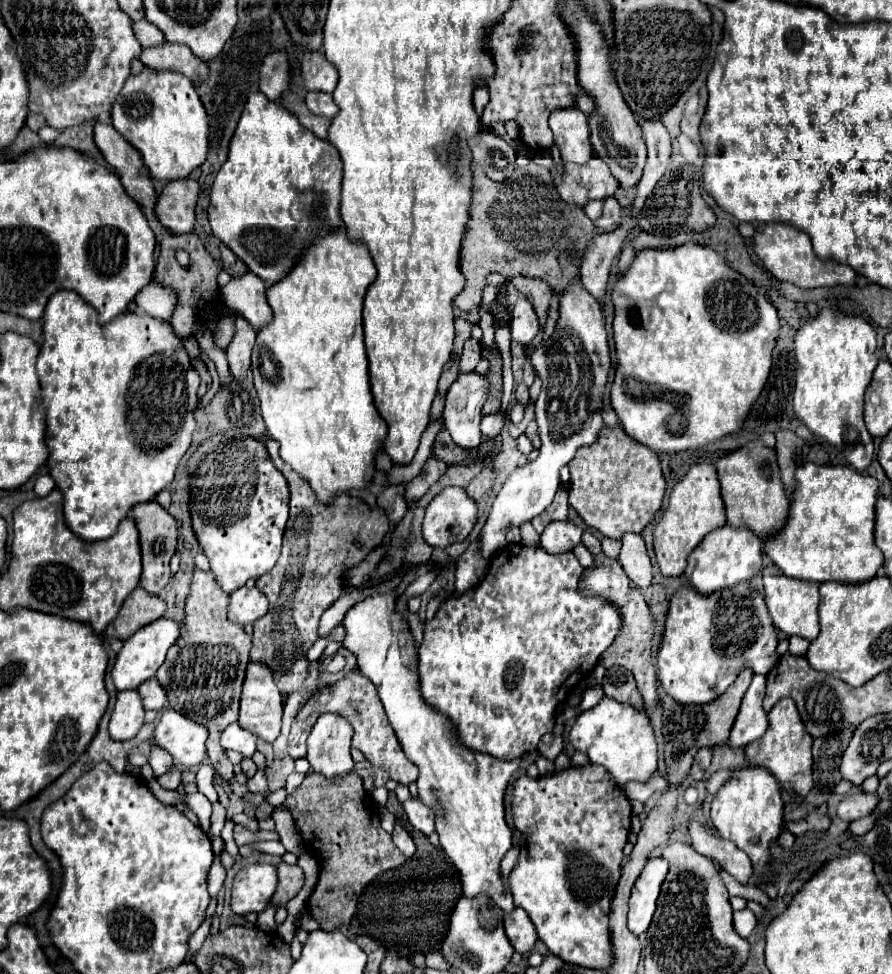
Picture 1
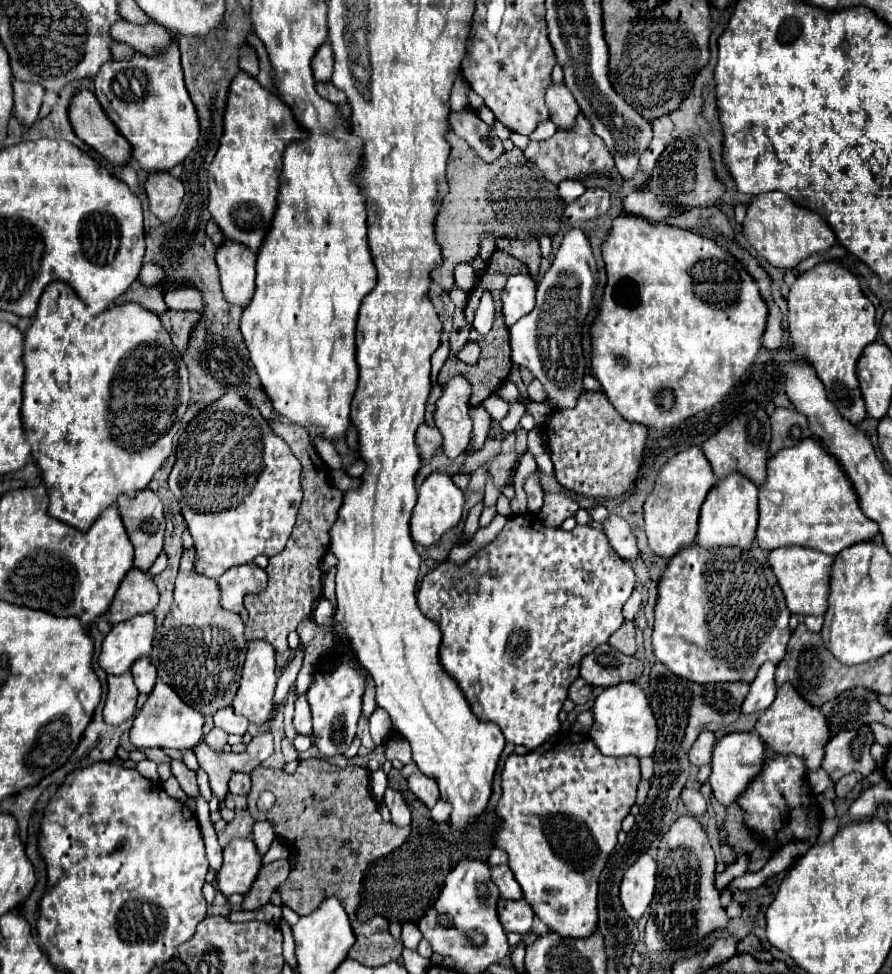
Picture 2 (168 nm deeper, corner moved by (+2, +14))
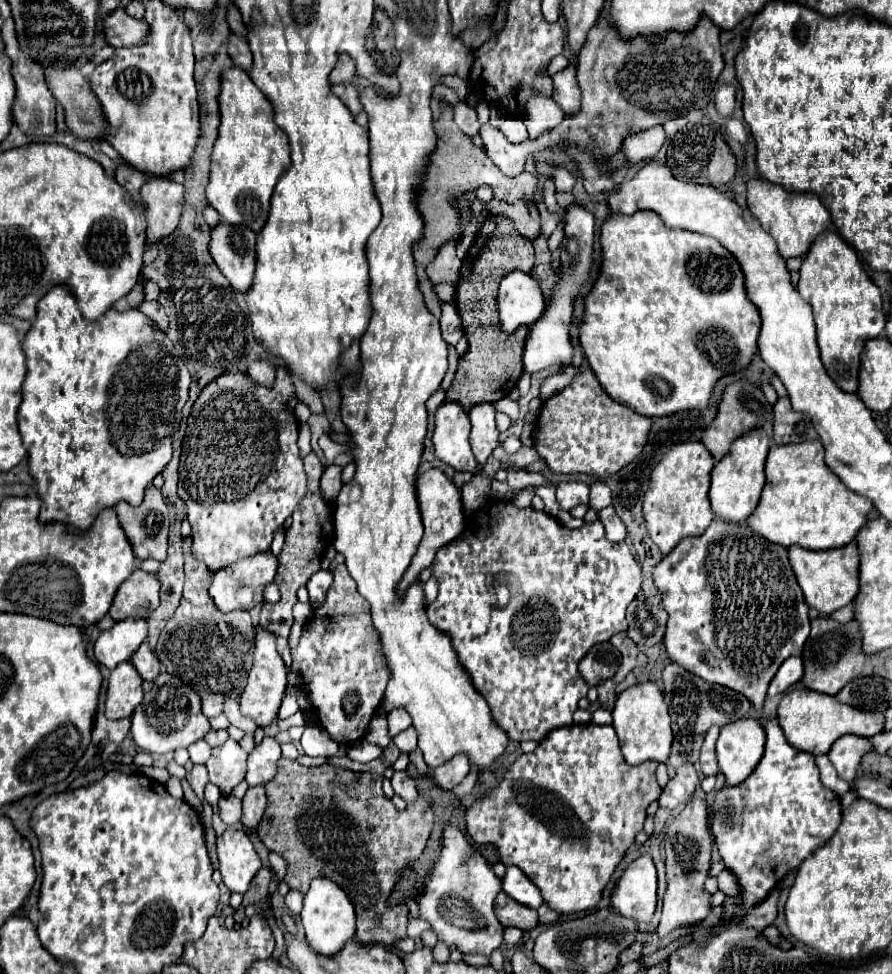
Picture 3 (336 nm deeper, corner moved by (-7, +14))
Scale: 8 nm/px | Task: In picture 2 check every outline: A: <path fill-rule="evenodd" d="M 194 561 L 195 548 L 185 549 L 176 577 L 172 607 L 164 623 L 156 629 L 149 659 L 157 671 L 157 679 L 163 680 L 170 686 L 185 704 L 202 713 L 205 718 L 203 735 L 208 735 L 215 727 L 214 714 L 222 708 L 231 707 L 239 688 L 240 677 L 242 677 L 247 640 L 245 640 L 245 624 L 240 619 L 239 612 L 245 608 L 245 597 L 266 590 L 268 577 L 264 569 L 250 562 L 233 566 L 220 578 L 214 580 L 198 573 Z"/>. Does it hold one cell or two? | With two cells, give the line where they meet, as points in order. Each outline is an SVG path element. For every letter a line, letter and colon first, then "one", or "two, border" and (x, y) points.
A: two, border (217, 580), (221, 593), (219, 604), (224, 609), (238, 613)

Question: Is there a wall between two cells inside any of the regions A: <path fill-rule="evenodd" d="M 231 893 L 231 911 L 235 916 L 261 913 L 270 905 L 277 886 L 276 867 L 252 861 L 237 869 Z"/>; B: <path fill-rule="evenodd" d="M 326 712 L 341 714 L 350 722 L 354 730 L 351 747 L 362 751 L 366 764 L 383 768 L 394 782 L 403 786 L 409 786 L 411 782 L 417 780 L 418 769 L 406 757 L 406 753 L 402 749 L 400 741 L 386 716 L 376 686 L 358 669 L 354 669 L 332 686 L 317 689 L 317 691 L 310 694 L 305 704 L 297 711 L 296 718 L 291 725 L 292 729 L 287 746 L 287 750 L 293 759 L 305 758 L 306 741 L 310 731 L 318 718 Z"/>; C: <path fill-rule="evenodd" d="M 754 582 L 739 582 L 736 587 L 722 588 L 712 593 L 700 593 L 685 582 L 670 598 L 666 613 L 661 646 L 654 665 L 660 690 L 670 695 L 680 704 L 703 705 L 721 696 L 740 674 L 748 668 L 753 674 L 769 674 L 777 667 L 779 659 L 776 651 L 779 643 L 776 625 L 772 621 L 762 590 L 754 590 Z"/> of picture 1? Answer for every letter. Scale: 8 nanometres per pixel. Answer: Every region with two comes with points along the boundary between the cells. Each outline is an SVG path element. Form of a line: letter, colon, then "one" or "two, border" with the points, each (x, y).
A: one
B: one
C: one

